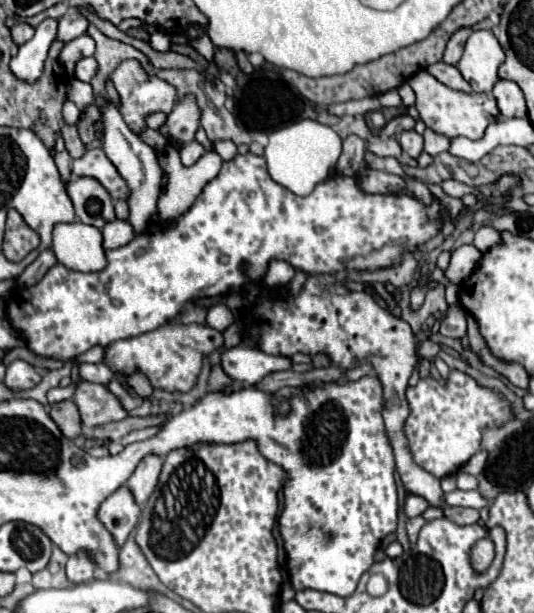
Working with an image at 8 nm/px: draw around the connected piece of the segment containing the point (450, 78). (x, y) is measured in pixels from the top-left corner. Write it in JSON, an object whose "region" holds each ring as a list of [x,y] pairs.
{"region":[[[437,62],[437,64],[429,66],[427,72],[433,74],[441,84],[449,86],[451,90],[461,90],[461,92],[465,92],[465,94],[471,92],[469,82],[465,82],[463,76],[461,76],[461,72],[459,72],[457,68],[453,68],[453,66],[447,66],[447,64],[443,64],[443,62]]]}

